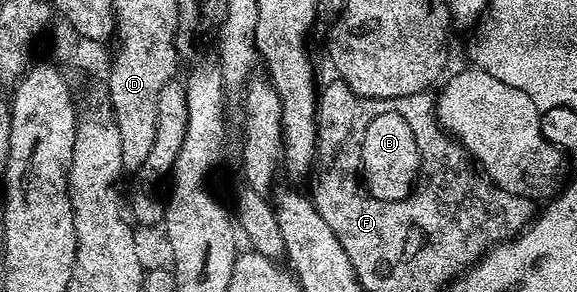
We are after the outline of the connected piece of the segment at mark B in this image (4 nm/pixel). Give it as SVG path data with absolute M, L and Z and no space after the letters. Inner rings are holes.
M382 111L372 117L372 121L368 121L368 129L364 129L362 138L360 178L372 197L388 201L408 197L414 190L421 165L414 124L405 115L395 111Z

